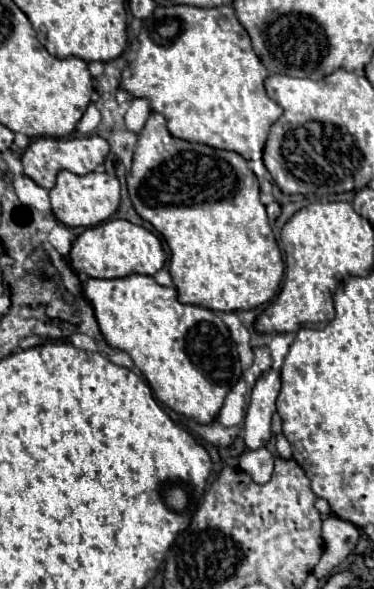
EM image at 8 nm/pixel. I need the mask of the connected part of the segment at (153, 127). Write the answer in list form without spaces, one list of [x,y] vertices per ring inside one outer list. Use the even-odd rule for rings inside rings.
[[[151,113],[135,145],[127,187],[137,215],[149,221],[171,249],[169,271],[179,301],[211,311],[239,311],[277,295],[283,257],[259,201],[255,173],[239,153],[177,139],[167,131],[165,117]]]

